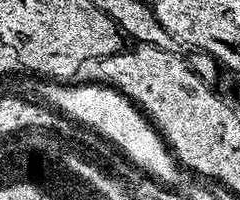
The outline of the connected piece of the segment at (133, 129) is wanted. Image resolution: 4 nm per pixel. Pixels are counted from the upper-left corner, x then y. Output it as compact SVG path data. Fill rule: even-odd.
M37 81L33 87L35 93L33 95L38 100L53 99L53 103L61 103L61 107L65 107L65 111L73 111L73 115L81 115L81 119L89 119L89 123L97 123L97 127L101 127L101 131L105 131L105 135L113 135L113 139L117 139L117 143L121 143L121 147L125 147L125 151L129 151L129 155L133 155L133 159L137 159L136 170L141 173L146 171L153 178L153 181L161 184L164 179L173 179L173 167L177 163L173 152L169 150L157 128L130 100L108 85L93 85L97 87L69 86L73 85L62 85L57 81Z

